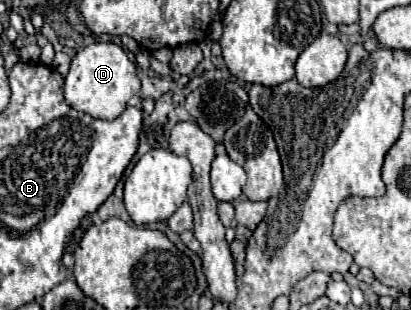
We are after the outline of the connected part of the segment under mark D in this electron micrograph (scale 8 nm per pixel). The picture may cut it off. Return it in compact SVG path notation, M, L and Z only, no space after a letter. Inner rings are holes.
M95 42L85 46L71 60L71 68L65 76L65 102L93 118L115 120L127 106L127 102L139 92L141 82L137 76L137 66L127 58L125 50L113 42Z

